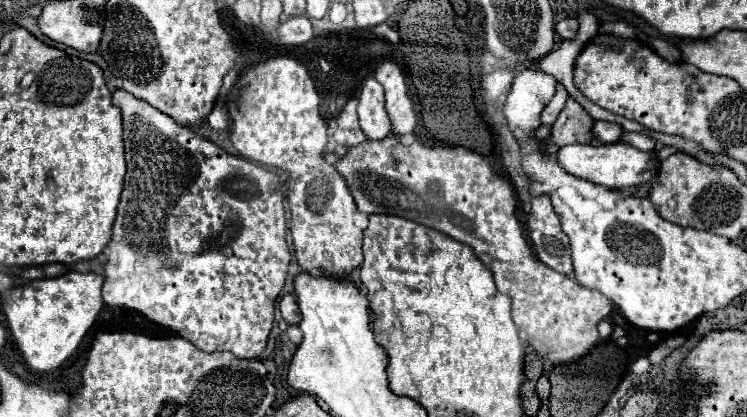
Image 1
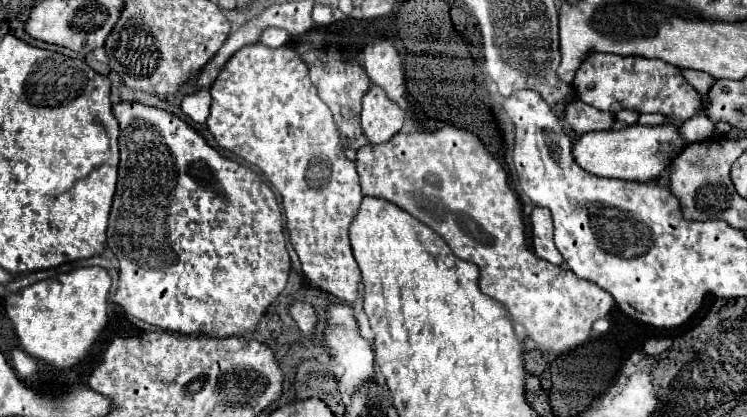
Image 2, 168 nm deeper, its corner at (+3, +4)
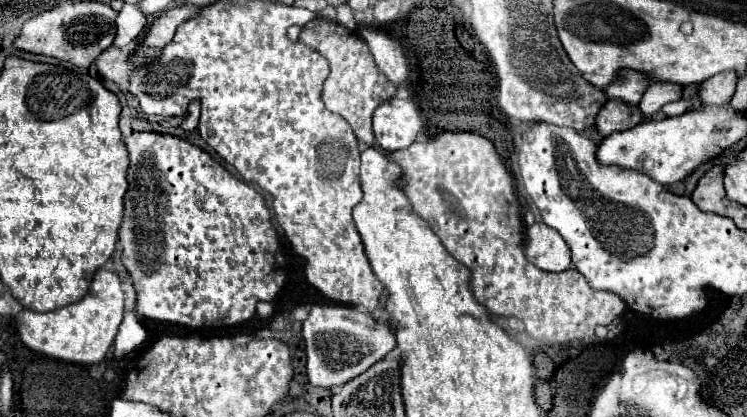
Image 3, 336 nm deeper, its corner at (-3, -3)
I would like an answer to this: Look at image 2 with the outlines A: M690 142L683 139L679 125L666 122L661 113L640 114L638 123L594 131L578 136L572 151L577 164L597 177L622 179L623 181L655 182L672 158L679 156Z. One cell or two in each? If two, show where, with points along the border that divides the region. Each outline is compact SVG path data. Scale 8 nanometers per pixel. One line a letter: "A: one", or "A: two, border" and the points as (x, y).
A: two, border (666, 122), (654, 125), (637, 123)

